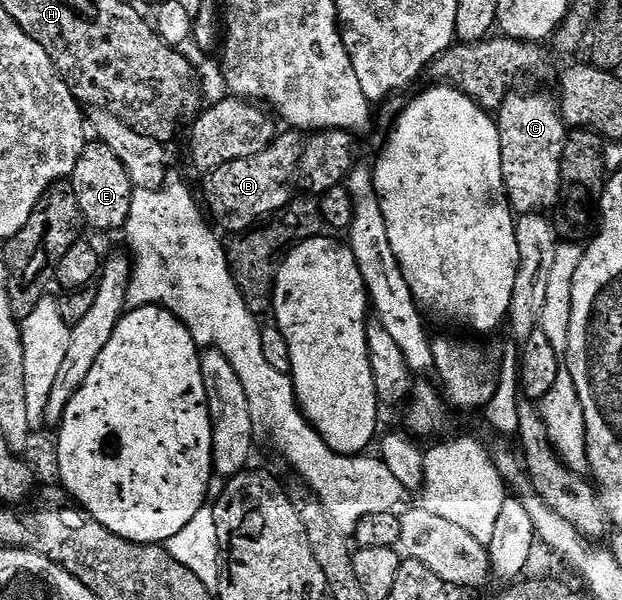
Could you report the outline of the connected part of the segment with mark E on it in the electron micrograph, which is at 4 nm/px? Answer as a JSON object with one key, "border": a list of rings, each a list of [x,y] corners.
{"border":[[[92,140],[81,151],[81,159],[77,159],[77,167],[73,167],[69,184],[77,195],[77,207],[81,207],[84,222],[95,229],[123,229],[129,219],[129,207],[133,186],[129,179],[129,171],[121,167],[121,159],[109,151],[105,142]]]}

